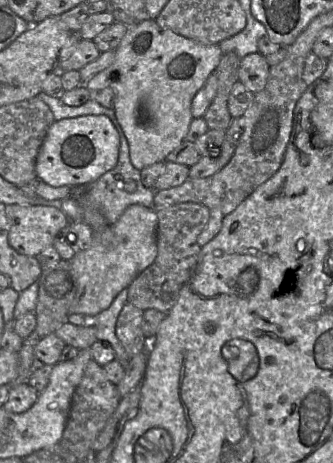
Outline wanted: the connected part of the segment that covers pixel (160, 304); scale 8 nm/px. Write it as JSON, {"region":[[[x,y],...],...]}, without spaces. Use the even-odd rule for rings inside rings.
{"region":[[[194,202],[156,207],[155,212],[158,217],[157,257],[130,283],[127,301],[142,311],[157,309],[167,313],[193,272],[201,250],[197,239],[209,221],[210,212],[205,205]]]}

